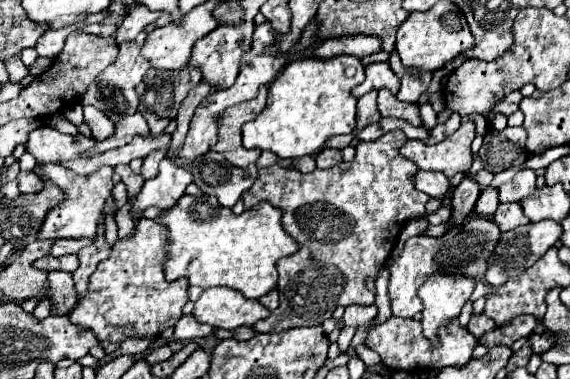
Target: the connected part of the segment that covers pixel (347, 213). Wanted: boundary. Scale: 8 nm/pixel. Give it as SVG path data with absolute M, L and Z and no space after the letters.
M401 130L387 132L375 142L359 142L355 158L351 162L341 162L327 170L313 170L311 174L303 174L295 168L279 168L277 164L269 168L261 168L253 186L243 194L245 208L253 208L257 202L265 200L283 210L283 230L299 244L299 252L285 256L277 262L279 270L279 298L281 304L271 312L267 320L255 324L255 332L283 332L297 326L317 326L325 318L331 318L337 306L351 304L373 304L375 296L365 288L365 278L377 276L377 272L389 260L399 232L405 222L417 214L425 212L425 204L429 200L427 194L417 192L411 184L411 176L415 174L415 164L403 160L399 156L399 148L407 142L407 136Z

